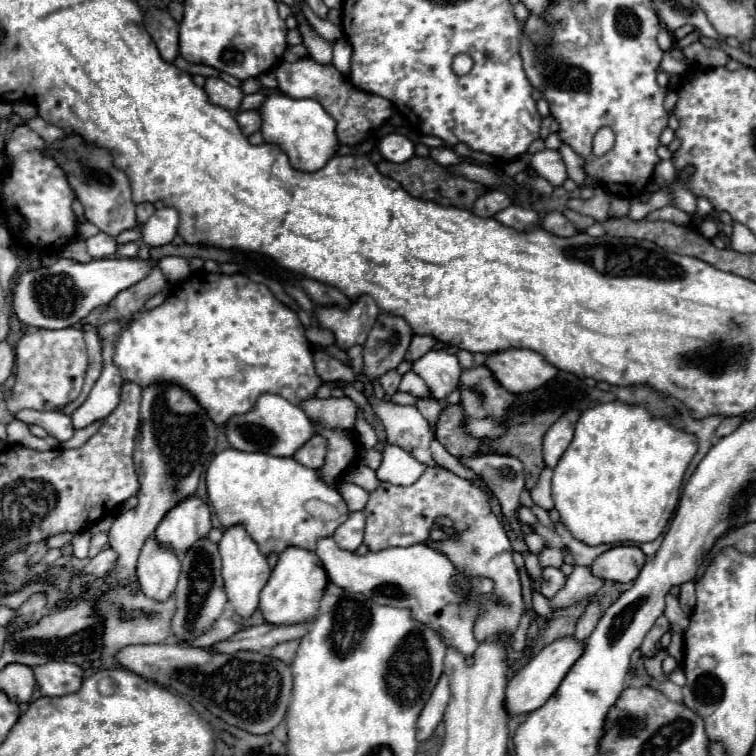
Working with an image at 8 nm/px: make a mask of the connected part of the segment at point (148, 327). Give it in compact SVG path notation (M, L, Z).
M193 272L161 306L141 312L121 332L115 348L115 364L125 382L147 386L153 382L175 382L195 396L211 420L223 428L235 414L249 412L263 392L279 394L291 404L313 398L323 384L315 372L313 348L293 310L283 306L265 284L251 282L243 274L209 274Z

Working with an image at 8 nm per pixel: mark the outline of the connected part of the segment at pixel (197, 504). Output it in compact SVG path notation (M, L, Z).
M187 496L163 516L155 536L161 544L169 544L175 552L185 552L195 540L207 536L211 530L211 512L199 496Z

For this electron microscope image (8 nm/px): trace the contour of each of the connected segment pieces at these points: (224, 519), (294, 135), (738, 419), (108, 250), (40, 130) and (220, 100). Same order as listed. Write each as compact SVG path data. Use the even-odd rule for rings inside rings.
M227 448L219 452L207 468L207 494L221 520L221 524L233 526L243 522L249 536L257 542L263 554L283 552L287 546L299 546L315 550L315 544L323 536L331 536L339 524L347 520L347 506L335 486L325 484L315 470L301 466L293 458L267 456L263 452L235 452ZM321 500L337 508L341 514L337 520L321 520L305 510L305 502Z
M271 92L265 96L265 102L259 108L261 114L261 132L267 144L279 144L281 150L289 156L291 166L303 172L315 172L325 166L325 162L335 156L337 134L335 120L323 110L317 100L295 100L281 92Z
M727 416L727 418L723 418L723 422L719 424L719 428L717 428L715 436L717 436L717 438L721 438L721 436L731 434L731 432L741 424L741 422L743 422L743 416Z
M99 232L97 236L91 236L85 240L87 244L87 254L91 258L109 258L109 256L115 256L117 252L117 242L115 238Z
M41 116L29 118L25 124L27 124L31 130L35 130L47 144L51 144L51 142L57 140L57 138L63 138L63 130L57 128L57 126L53 126L53 124L49 124L49 122L45 122Z
M207 78L203 90L207 92L207 96L209 96L209 100L213 104L217 104L217 106L221 106L225 110L231 110L231 112L239 110L239 104L241 104L241 100L245 96L241 92L241 88L235 88L231 84L223 82L221 78Z

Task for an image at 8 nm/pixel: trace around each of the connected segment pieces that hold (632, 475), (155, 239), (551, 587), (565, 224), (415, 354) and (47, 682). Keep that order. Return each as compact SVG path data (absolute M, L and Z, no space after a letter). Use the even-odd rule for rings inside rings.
M613 400L587 408L577 420L571 444L553 468L553 502L561 514L561 522L577 540L591 546L655 540L677 508L679 488L695 452L697 440L691 432L679 430L671 426L669 420L653 416L643 404Z
M171 206L159 208L143 226L143 242L149 246L163 246L169 244L179 226L179 212Z
M545 568L543 570L543 586L541 586L541 594L545 598L553 598L559 588L563 588L567 576L559 570L559 568Z
M549 212L549 214L543 218L541 226L543 226L547 232L557 234L557 236L563 236L563 238L573 236L573 234L577 232L575 226L573 226L561 212Z
M413 336L413 340L411 340L411 346L409 346L409 350L407 350L407 360L417 360L417 358L421 358L425 352L429 352L431 348L435 348L437 346L437 340L433 338L433 336Z
M51 660L51 664L35 666L33 674L41 694L49 698L73 694L81 688L83 682L83 670L77 664L67 664L57 660Z

